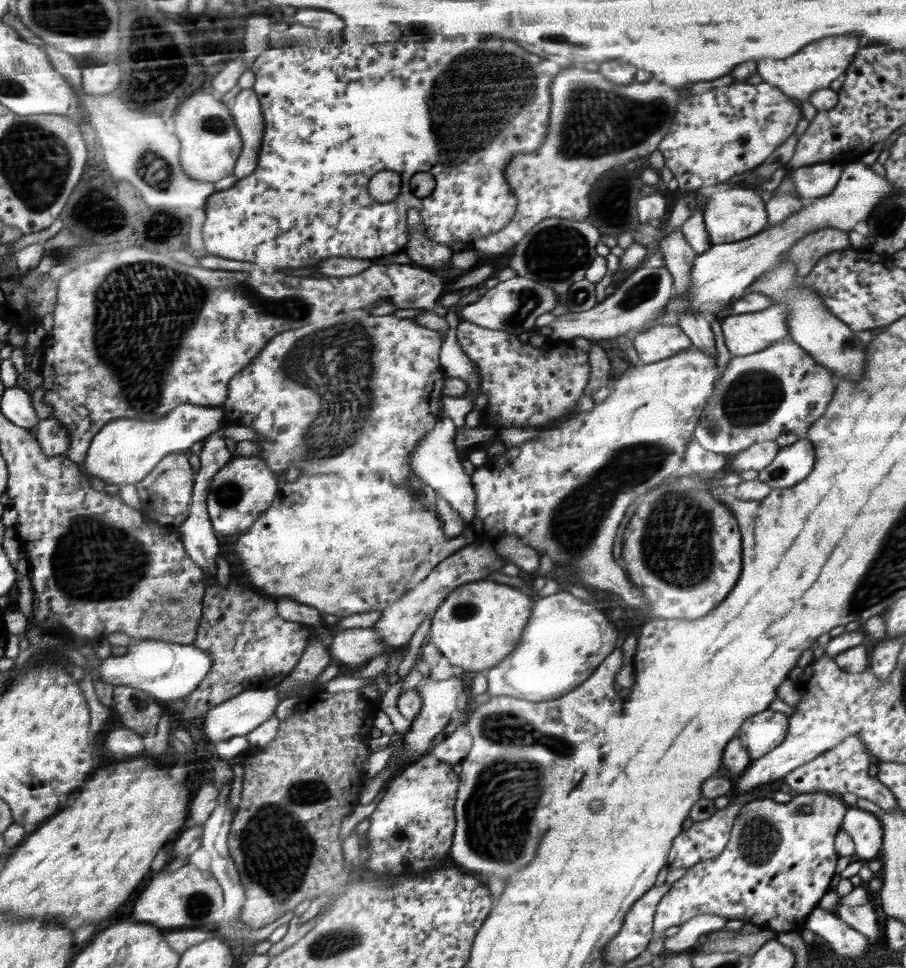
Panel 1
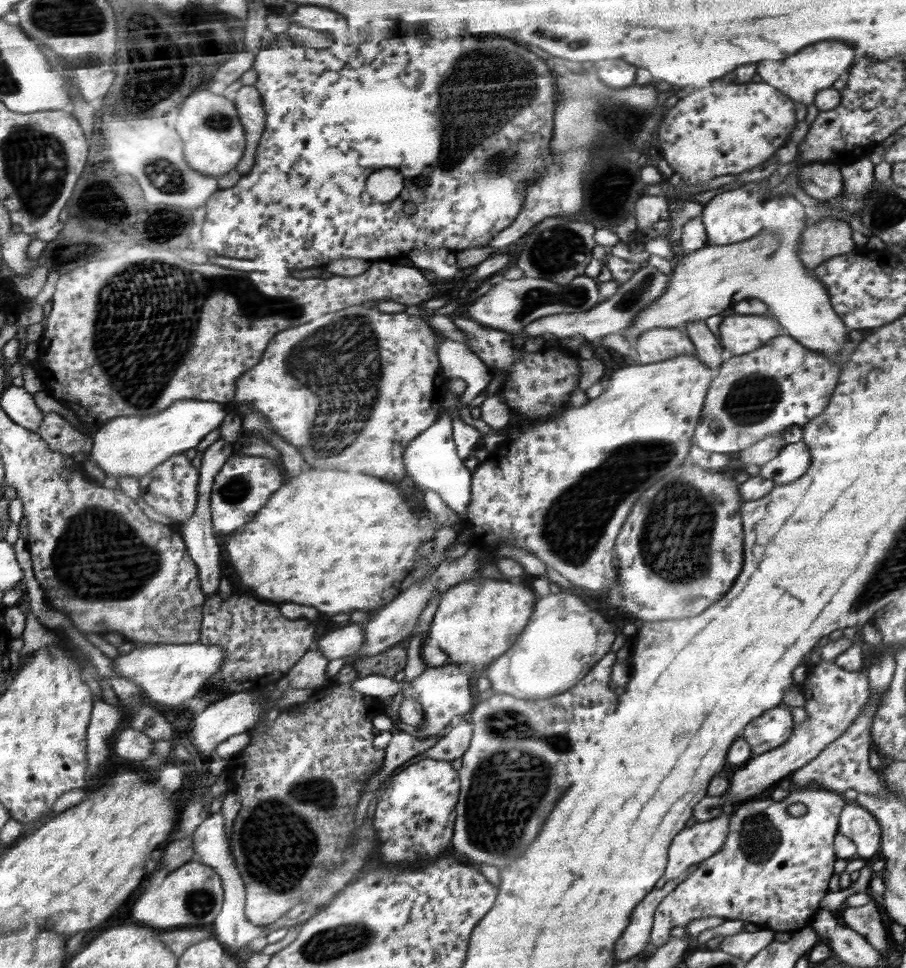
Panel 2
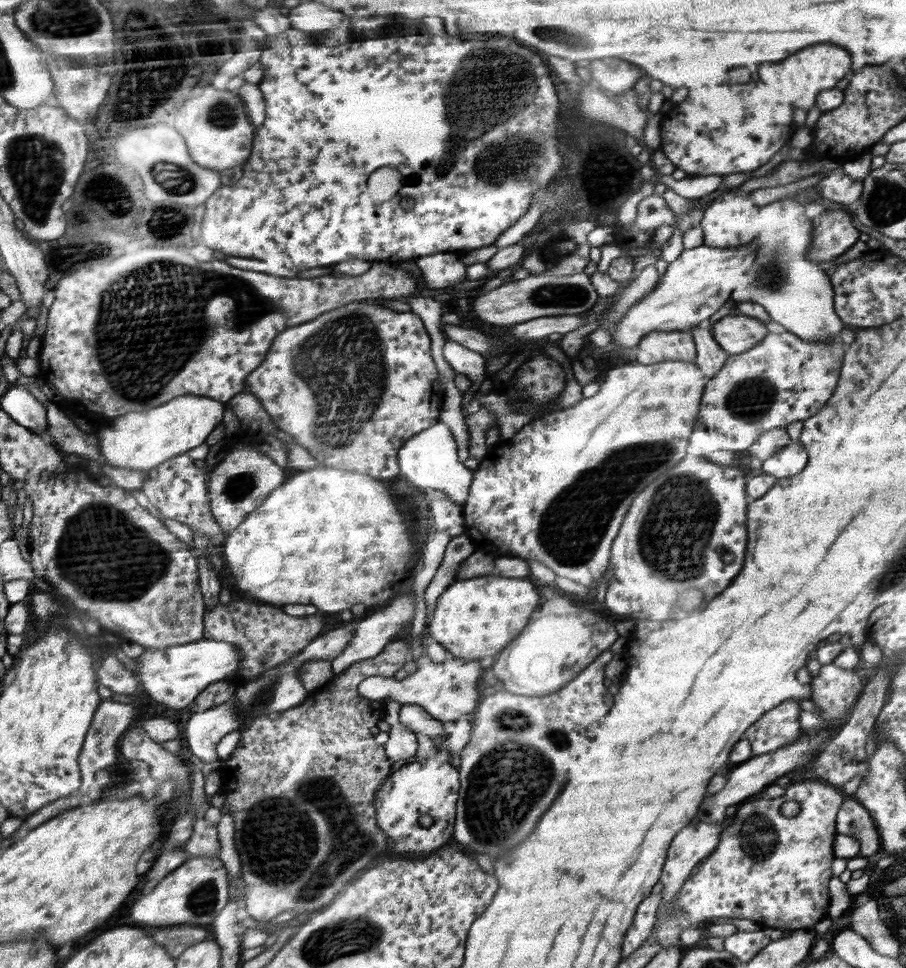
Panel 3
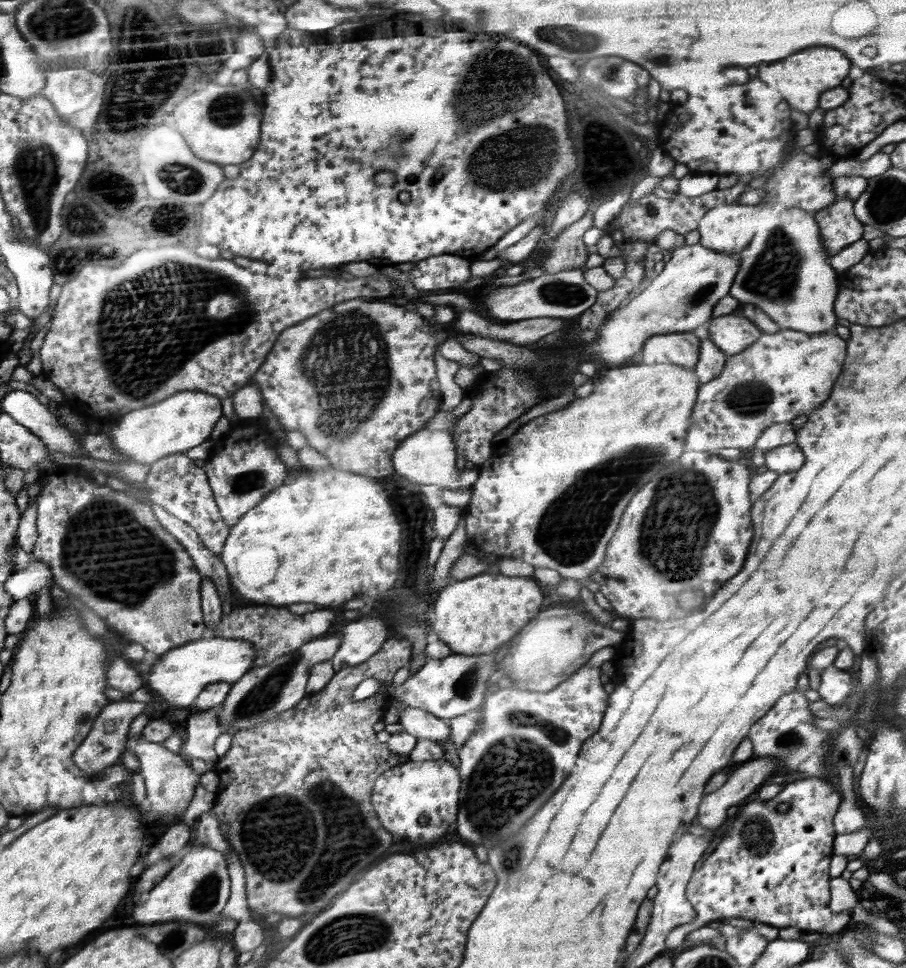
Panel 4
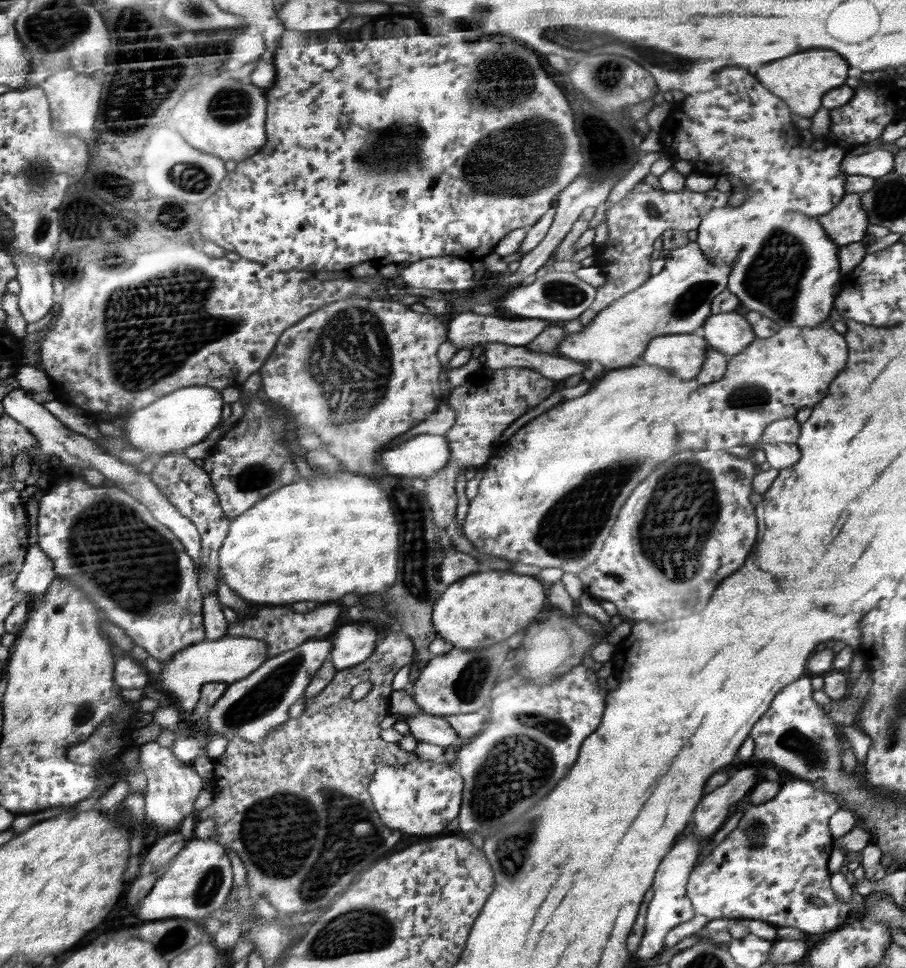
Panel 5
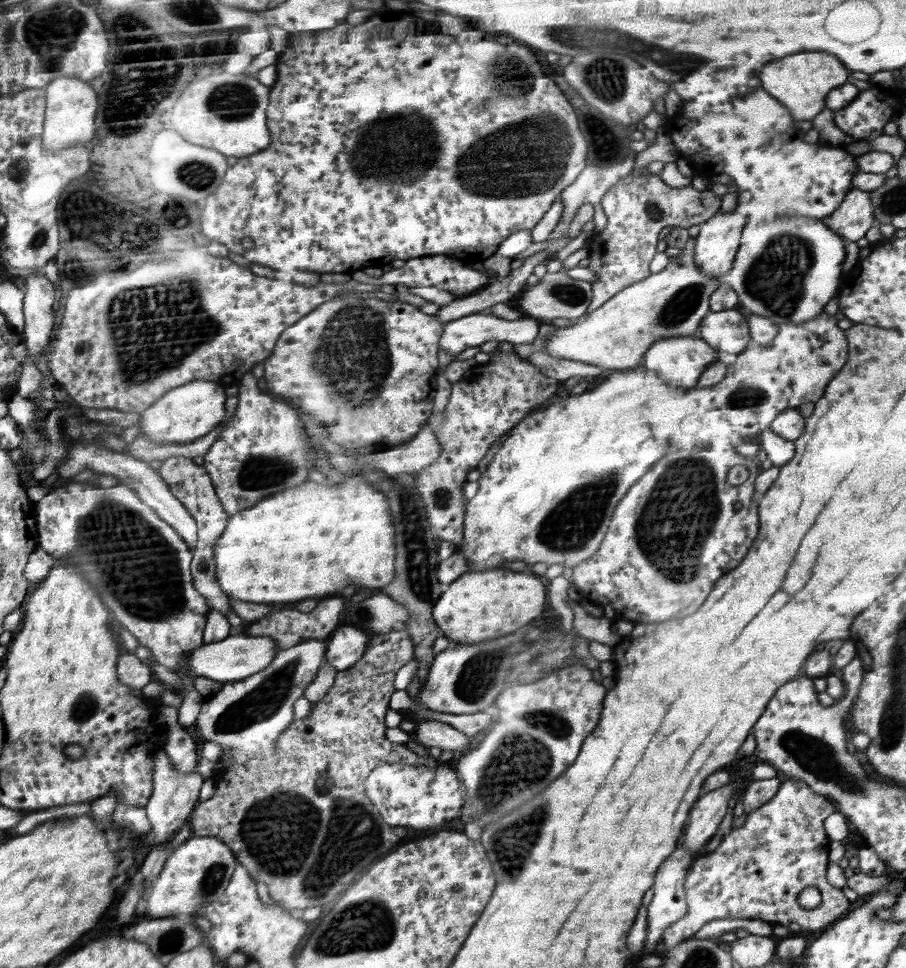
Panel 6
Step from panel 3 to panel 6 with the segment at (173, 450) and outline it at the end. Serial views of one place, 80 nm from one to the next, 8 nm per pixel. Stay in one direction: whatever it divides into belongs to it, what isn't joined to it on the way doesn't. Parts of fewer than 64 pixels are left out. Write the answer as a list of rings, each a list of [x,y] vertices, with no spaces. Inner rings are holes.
[[[196,380],[178,386],[152,405],[140,418],[141,434],[154,442],[192,442],[204,437],[226,416],[224,412],[226,394],[222,390],[214,392],[211,380]]]

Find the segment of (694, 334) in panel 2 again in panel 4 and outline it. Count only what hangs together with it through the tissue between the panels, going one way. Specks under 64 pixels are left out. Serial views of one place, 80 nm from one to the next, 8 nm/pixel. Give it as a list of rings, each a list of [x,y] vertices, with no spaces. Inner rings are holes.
[[[703,331],[699,333],[701,339],[701,352],[698,364],[693,371],[702,384],[714,380],[726,366],[728,356],[720,350]]]

